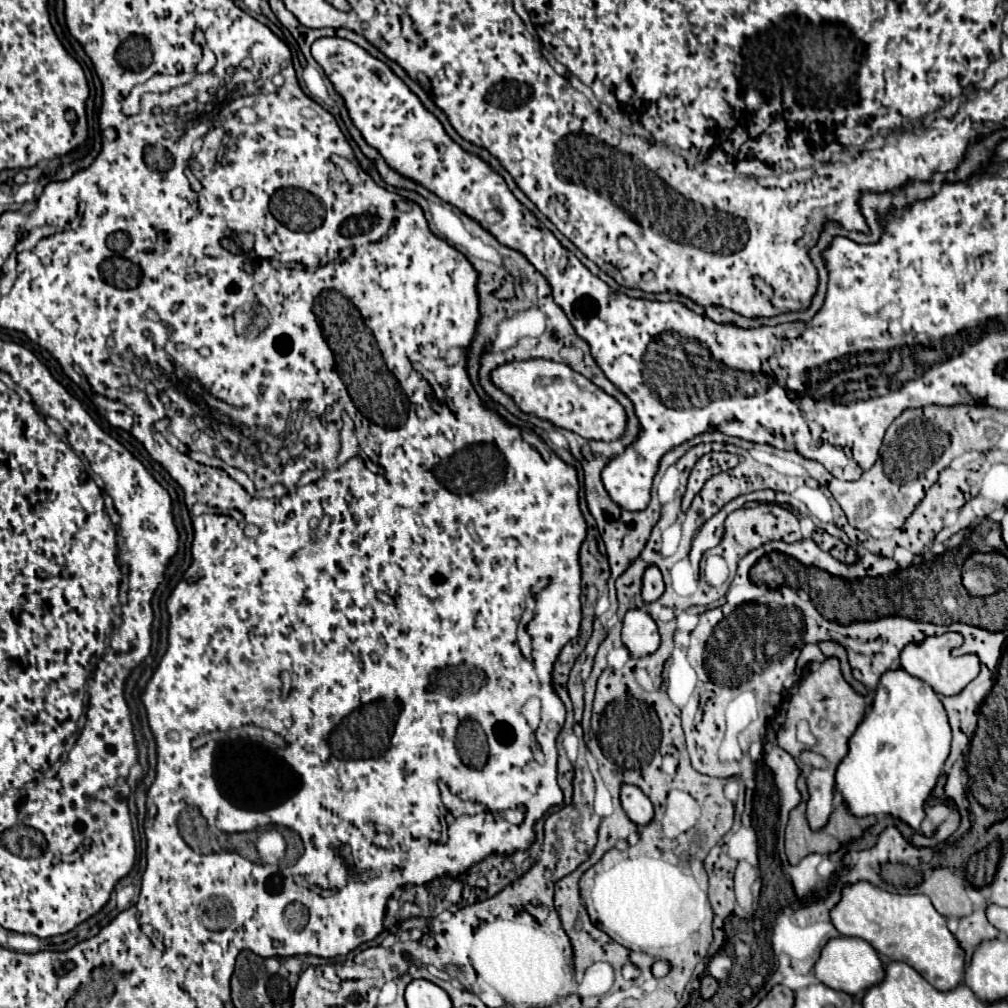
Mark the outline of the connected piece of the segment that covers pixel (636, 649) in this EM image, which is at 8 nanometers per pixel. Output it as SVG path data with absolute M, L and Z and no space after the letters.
M641 609L627 611L623 619L623 645L633 657L645 657L659 649L659 631L655 621Z

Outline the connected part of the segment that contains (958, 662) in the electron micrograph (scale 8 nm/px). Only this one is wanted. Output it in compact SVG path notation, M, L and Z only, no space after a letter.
M945 633L939 637L927 637L921 645L907 645L901 653L901 669L905 669L909 675L925 681L933 687L939 695L957 695L969 681L973 681L979 673L979 659L975 655L963 655L963 657L951 657L953 647L961 647L963 637L959 633Z

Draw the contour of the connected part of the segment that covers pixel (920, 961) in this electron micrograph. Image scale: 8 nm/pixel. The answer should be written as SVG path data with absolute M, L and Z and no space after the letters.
M867 881L843 887L841 895L841 901L831 911L831 921L839 933L865 939L883 957L911 965L937 991L951 991L961 983L965 951L927 895L893 895Z

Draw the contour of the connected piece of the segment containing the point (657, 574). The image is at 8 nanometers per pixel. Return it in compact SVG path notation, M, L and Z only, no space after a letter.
M649 567L643 575L643 601L653 603L663 595L663 591L665 591L665 583L661 571L657 567Z

